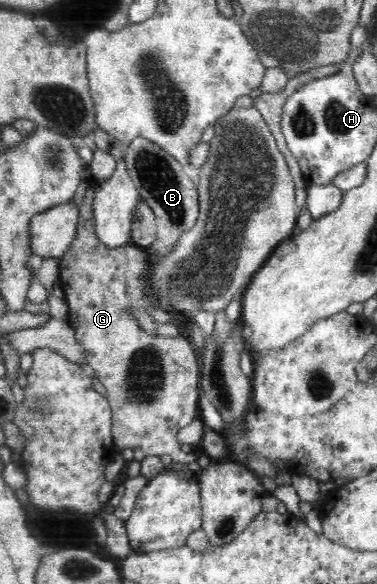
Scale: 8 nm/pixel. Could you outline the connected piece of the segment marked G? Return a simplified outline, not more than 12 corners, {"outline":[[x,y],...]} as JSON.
{"outline":[[86,189],[59,260],[68,324],[106,387],[113,443],[194,457],[201,352],[144,332],[148,253],[106,249]]}

